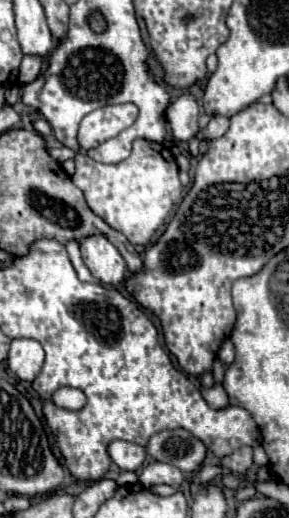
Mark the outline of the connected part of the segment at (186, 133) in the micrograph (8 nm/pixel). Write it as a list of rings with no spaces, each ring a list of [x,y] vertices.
[[[183,92],[169,108],[167,108],[167,124],[171,128],[171,140],[165,140],[163,144],[167,148],[191,140],[199,132],[199,106],[195,98],[189,92]]]

